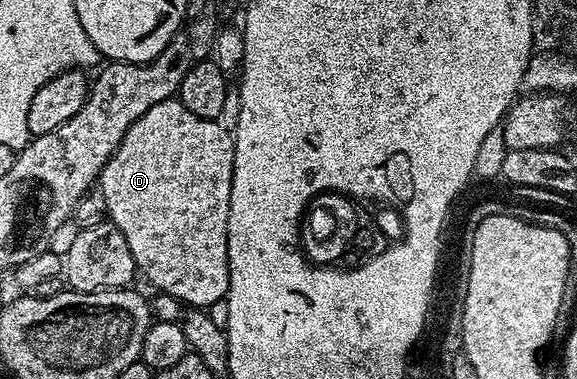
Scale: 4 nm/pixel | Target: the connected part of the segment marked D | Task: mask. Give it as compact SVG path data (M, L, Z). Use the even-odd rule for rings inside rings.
M172 98L165 102L157 102L157 106L153 106L149 110L145 110L145 114L141 114L141 118L137 118L137 122L133 122L133 126L129 126L129 130L125 134L125 138L121 138L121 142L117 146L117 150L109 158L109 162L101 170L99 179L97 181L97 189L103 195L103 204L107 207L106 219L110 223L114 224L117 230L121 230L121 234L125 238L125 242L129 246L129 251L133 253L133 262L140 277L144 276L149 283L152 284L152 289L164 292L167 295L172 295L173 298L180 301L183 306L190 306L192 309L204 309L207 310L211 303L218 300L227 299L227 291L229 290L229 258L227 257L227 223L229 222L229 198L231 197L231 187L233 186L233 158L235 157L235 138L230 131L227 132L222 128L222 123L219 120L206 120L201 118L197 114L193 114L183 104L182 100L178 98Z

